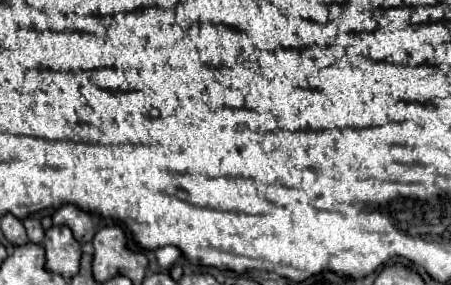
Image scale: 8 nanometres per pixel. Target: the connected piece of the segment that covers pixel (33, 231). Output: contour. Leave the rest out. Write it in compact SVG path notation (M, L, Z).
M28 217L28 219L24 219L24 227L26 227L26 231L28 231L30 241L38 245L38 243L42 241L42 235L44 235L44 229L42 229L40 221L38 221L36 217Z

